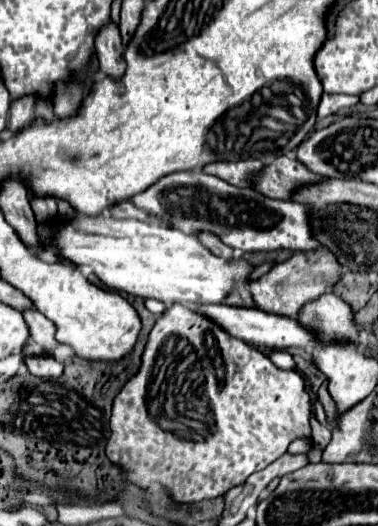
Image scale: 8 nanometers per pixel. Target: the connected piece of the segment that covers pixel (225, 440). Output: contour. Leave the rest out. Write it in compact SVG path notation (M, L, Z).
M174 304L174 306L168 308L166 314L162 314L162 318L156 320L156 326L150 332L150 338L146 342L146 348L144 348L144 354L142 354L142 364L140 364L138 372L124 384L124 388L114 398L110 430L112 430L112 436L110 436L108 446L106 446L106 456L110 458L112 464L120 466L126 482L136 484L142 490L148 490L148 486L152 482L158 482L160 486L164 486L166 494L174 502L192 504L192 502L200 502L200 500L218 498L218 496L226 494L230 488L242 484L250 474L254 474L258 470L264 470L268 464L278 460L288 450L290 442L294 442L296 438L312 438L310 396L304 390L304 382L296 372L276 368L270 362L270 358L260 354L250 344L246 344L246 342L242 342L238 338L230 338L230 334L222 332L222 328L214 326L214 322L210 322L206 318L198 318L198 314L194 314L194 310L190 310L188 306Z

